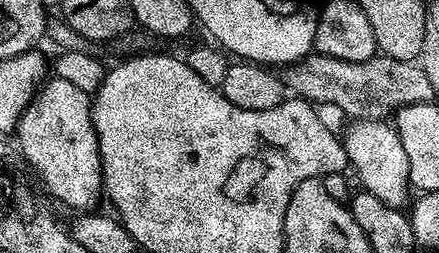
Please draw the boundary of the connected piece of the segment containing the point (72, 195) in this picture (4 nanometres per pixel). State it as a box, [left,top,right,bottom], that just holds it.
[16,76,103,210]

